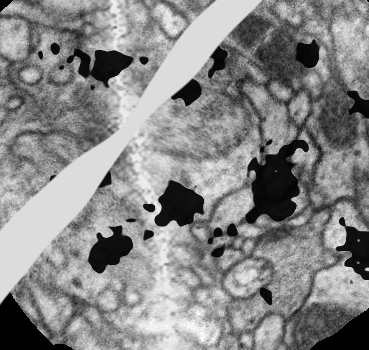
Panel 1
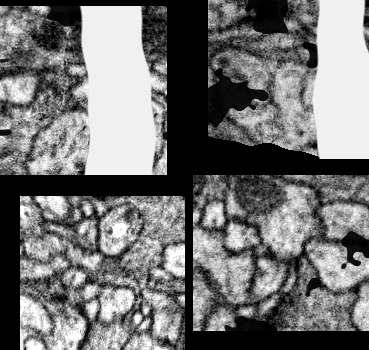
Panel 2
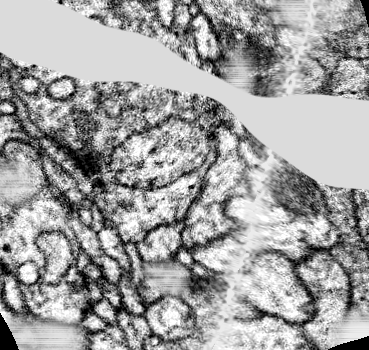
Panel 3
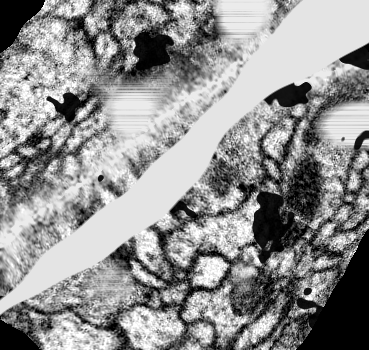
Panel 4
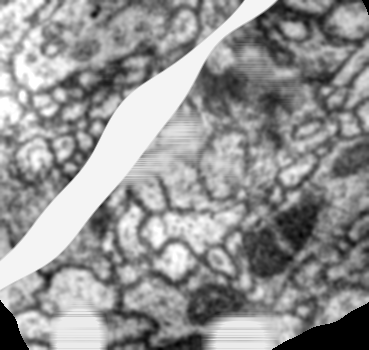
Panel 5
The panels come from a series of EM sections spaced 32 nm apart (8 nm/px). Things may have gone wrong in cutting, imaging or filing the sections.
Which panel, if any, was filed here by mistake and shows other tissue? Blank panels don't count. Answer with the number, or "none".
none

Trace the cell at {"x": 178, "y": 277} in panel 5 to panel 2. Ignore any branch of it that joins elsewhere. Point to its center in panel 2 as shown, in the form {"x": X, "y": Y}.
{"x": 238, "y": 236}

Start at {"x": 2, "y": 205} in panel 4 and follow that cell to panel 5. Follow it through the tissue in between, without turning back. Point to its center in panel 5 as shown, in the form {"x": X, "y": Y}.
{"x": 29, "y": 127}

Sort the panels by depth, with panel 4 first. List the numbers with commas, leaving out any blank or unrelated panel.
4, 5, 1, 3, 2

